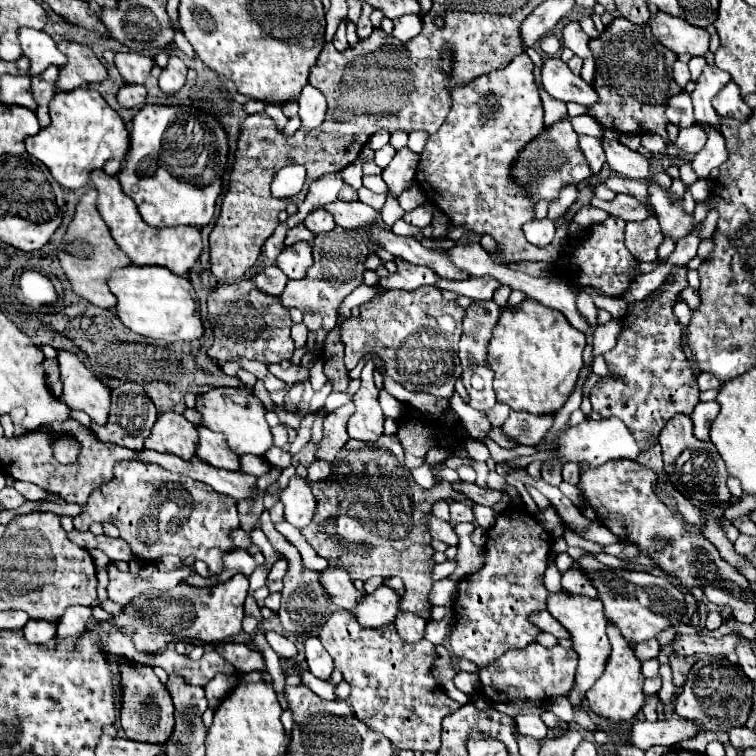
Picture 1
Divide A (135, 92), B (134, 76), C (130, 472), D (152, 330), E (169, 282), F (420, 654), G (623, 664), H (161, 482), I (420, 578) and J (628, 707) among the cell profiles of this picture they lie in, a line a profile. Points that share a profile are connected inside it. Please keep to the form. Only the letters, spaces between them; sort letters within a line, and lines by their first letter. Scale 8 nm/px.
A
B
C H
D E
F
G J
I

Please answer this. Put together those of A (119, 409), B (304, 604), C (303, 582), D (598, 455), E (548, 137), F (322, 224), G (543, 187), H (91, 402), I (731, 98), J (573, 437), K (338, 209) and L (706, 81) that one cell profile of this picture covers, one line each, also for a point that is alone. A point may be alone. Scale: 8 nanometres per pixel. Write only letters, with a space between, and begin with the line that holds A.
A
B C
D J
E G
F
H
I
K
L

